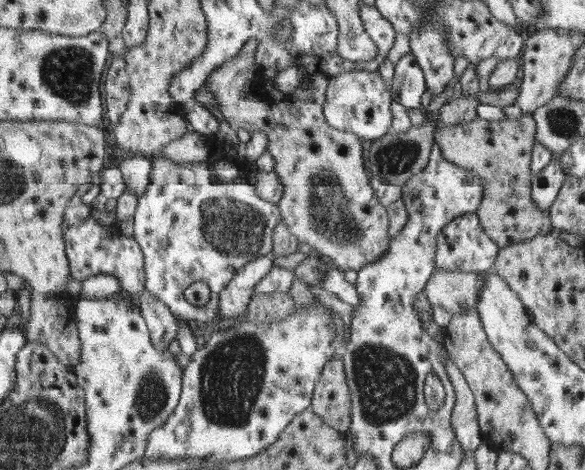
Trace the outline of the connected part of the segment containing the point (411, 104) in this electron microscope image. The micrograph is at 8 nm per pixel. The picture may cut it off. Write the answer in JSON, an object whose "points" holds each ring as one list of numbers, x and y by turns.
{"points":[[412,52,396,63,395,77,390,88,395,103,406,107,406,110,423,110,422,95,428,89,427,79]]}

